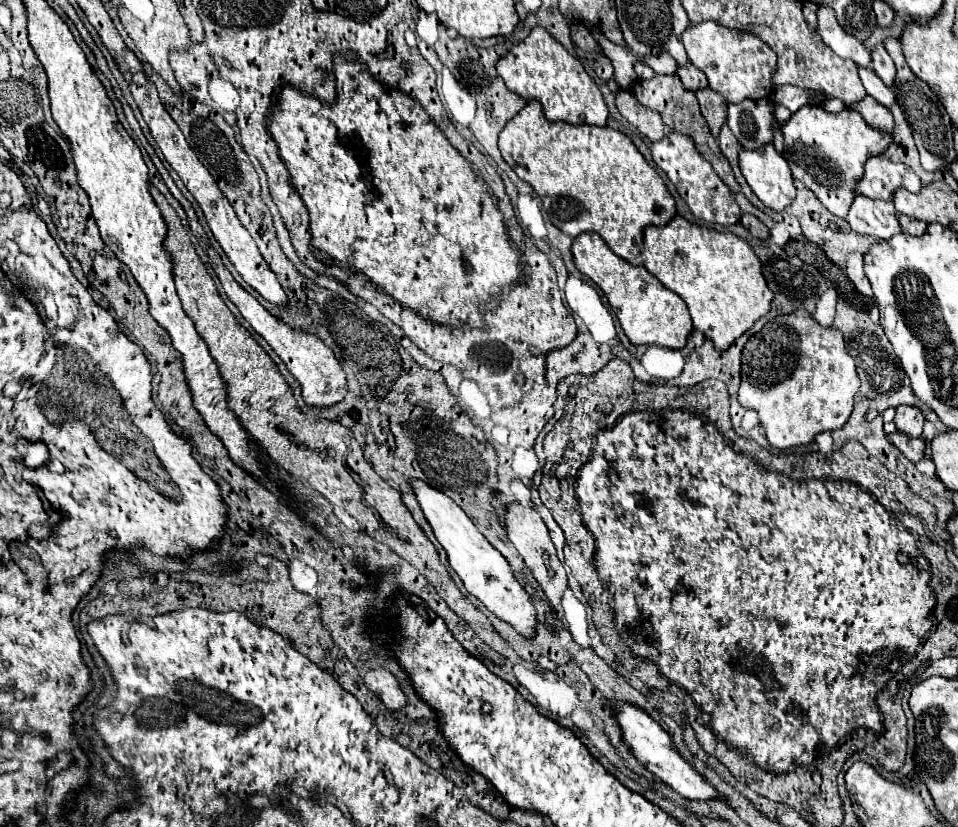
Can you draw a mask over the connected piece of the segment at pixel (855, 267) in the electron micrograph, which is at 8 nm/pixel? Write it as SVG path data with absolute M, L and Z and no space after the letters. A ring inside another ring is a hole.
M851 252L851 254L847 256L845 272L847 272L849 280L853 282L853 286L855 286L861 294L865 294L865 296L873 298L871 284L869 284L869 280L867 280L865 272L863 272L863 254L861 254L861 252Z

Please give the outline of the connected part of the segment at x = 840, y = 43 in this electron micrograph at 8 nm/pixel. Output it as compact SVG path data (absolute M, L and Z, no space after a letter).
M817 4L817 32L837 56L849 58L861 66L871 66L871 58L863 42L859 42L839 26L835 10L829 4Z

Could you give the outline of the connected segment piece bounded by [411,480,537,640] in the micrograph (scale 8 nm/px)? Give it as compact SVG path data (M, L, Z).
M413 480L411 486L415 490L415 496L417 496L417 500L425 512L425 518L429 520L437 540L447 550L451 568L463 580L467 592L473 594L479 602L483 602L483 606L489 612L493 612L499 620L511 624L521 636L525 636L529 640L535 638L537 636L537 632L535 632L537 616L535 616L533 600L527 594L527 590L521 586L521 582L513 576L513 570L511 570L509 562L501 556L501 552L497 548L493 548L493 544L477 530L477 526L471 522L471 518L449 496L431 488L429 484L423 484L421 480Z

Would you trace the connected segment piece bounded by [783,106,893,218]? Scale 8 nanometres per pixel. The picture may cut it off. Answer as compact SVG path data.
M803 106L783 126L783 138L783 158L791 164L793 178L803 182L815 196L819 196L819 202L839 218L847 216L867 158L881 156L893 142L893 134L869 126L863 116L849 106L839 114L827 112L823 106Z

